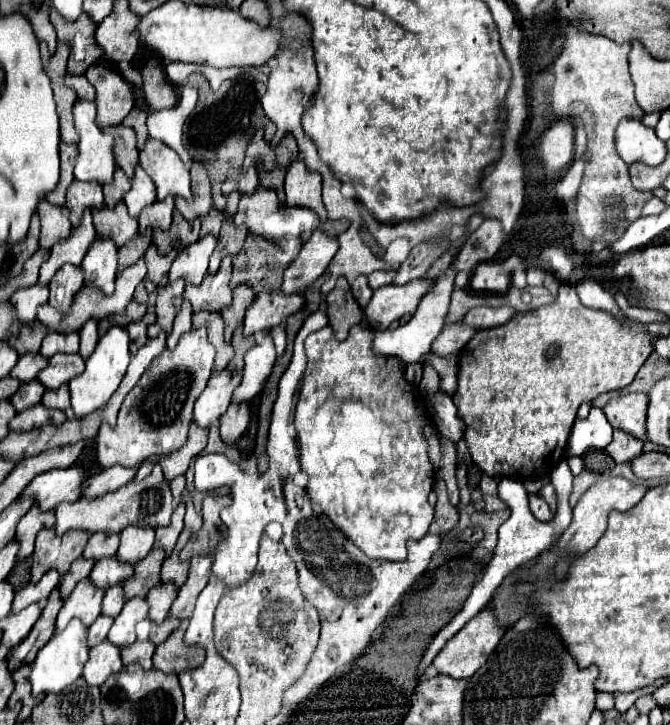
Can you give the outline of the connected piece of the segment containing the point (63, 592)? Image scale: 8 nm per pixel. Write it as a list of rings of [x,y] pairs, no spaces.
[[[78,558],[78,560],[70,566],[70,570],[64,574],[64,578],[62,578],[60,584],[58,584],[58,592],[60,592],[60,598],[62,598],[62,600],[66,600],[66,598],[70,596],[72,588],[76,586],[76,582],[88,578],[92,566],[94,566],[94,562],[88,562],[88,560],[84,560],[84,558]]]

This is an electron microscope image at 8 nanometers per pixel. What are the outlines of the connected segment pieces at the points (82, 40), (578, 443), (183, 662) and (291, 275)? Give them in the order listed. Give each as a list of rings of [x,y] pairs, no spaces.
[[[52,10],[50,22],[56,28],[58,40],[70,46],[68,74],[74,74],[74,76],[84,74],[92,64],[96,64],[102,58],[102,52],[94,42],[96,24],[88,18],[88,14],[82,14],[78,22],[68,22]]]
[[[592,406],[586,420],[576,420],[572,428],[567,456],[582,456],[588,448],[606,448],[612,440],[612,426],[602,408]]]
[[[180,622],[180,628],[174,630],[174,634],[162,642],[156,652],[154,652],[154,668],[162,670],[166,674],[176,674],[180,676],[182,672],[194,670],[204,662],[204,650],[186,646],[184,644],[184,632],[186,632],[186,622]]]
[[[316,230],[316,234],[302,246],[296,260],[286,268],[282,292],[294,294],[314,284],[328,268],[336,250],[338,242],[334,238],[326,238],[324,234],[320,234],[320,230]]]

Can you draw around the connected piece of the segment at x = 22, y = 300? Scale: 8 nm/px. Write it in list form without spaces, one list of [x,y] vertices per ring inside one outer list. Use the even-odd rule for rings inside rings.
[[[32,286],[28,290],[18,290],[14,296],[12,296],[12,306],[16,310],[16,316],[22,324],[32,324],[36,322],[36,314],[38,314],[38,308],[48,304],[48,286]]]

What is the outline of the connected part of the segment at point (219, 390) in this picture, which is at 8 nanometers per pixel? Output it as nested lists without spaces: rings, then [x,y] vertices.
[[[228,370],[220,374],[214,372],[212,378],[208,380],[208,386],[194,404],[194,418],[192,418],[194,424],[204,430],[216,420],[220,420],[220,416],[228,410],[232,402],[230,400],[232,392],[236,390],[238,384],[240,384],[240,374],[230,374]]]

